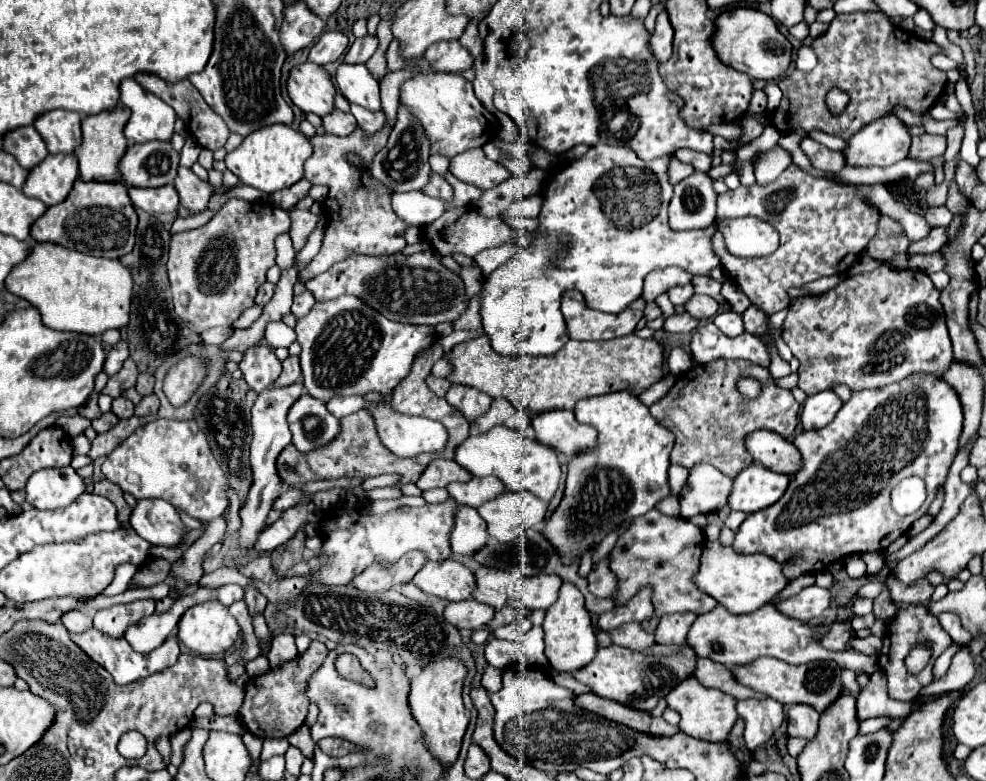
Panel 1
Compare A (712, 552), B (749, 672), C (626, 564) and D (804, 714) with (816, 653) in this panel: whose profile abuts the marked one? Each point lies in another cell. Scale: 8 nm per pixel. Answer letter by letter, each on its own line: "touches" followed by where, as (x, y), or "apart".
A: touches (741, 613)
B: touches (788, 663)
C: touches (709, 611)
D: apart

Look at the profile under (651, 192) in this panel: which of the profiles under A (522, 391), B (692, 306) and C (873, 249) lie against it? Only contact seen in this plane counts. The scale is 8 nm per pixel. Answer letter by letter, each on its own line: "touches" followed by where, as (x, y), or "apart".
A: touches (522, 354)
B: apart
C: apart

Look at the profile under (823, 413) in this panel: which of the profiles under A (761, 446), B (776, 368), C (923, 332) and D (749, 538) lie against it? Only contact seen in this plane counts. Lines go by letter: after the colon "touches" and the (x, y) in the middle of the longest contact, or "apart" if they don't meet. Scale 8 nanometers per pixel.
A: apart
B: apart
C: touches (819, 391)
D: touches (825, 425)

